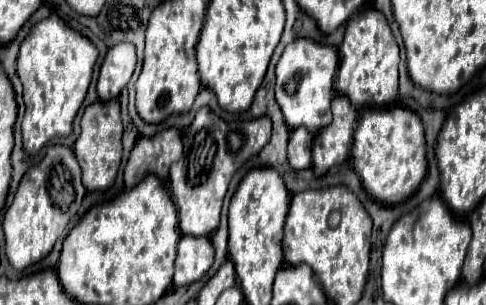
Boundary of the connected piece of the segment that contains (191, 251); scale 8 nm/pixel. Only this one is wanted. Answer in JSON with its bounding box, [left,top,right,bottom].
[173,235,215,287]

